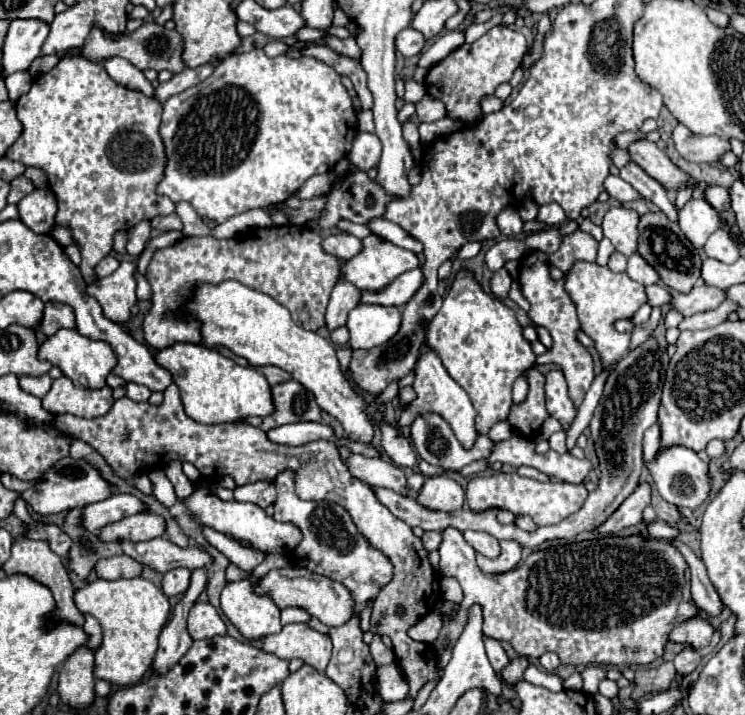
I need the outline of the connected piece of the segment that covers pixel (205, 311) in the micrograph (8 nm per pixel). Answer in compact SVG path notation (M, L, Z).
M224 280L220 284L208 284L202 282L194 288L192 296L188 298L186 304L180 306L178 312L174 312L178 318L184 320L196 320L200 322L200 332L202 332L202 344L208 348L216 348L216 346L224 346L228 350L232 350L236 356L246 358L252 366L278 366L286 372L290 372L294 376L294 380L298 380L302 386L306 386L306 390L310 390L318 402L318 406L326 412L330 412L344 428L346 436L350 440L362 442L362 444L370 444L374 438L374 426L370 422L370 416L366 414L366 402L352 390L350 382L346 380L346 376L340 372L338 368L338 358L336 358L336 350L334 346L324 340L322 336L318 336L316 332L304 330L300 328L292 318L290 312L278 304L274 298L270 298L268 294L256 292L248 286L244 286L238 280Z

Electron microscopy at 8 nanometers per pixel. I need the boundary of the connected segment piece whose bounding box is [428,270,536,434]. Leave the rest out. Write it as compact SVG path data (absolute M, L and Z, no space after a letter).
M468 270L458 272L440 312L430 320L428 344L440 354L448 374L468 392L478 412L478 434L486 434L492 424L508 418L512 384L536 362L536 354L522 336L522 326L516 322L514 312L498 298L488 296Z

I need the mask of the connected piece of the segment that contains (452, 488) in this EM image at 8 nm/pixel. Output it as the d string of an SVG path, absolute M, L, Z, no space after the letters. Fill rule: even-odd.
M434 476L424 482L416 502L428 510L454 512L454 510L460 510L464 504L464 490L452 478Z

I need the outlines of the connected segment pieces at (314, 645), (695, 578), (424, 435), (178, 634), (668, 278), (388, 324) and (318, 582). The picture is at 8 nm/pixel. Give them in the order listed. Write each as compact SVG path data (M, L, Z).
M286 624L278 634L264 638L264 652L278 658L300 658L318 672L324 672L330 660L332 642L326 634L320 634L308 624Z
M672 540L674 546L678 546L678 550L684 554L690 570L692 570L692 598L698 604L700 610L704 610L708 616L720 616L724 604L722 598L718 596L714 584L708 578L706 566L702 562L702 558L698 558L686 544L682 544L680 540Z
M426 414L426 416L418 416L414 422L412 422L412 430L410 430L410 438L414 442L414 448L416 452L422 456L422 460L426 460L428 464L434 464L434 466L440 466L448 472L460 472L466 464L470 464L470 460L478 460L478 458L486 458L486 454L490 454L490 446L494 444L490 438L486 436L478 436L474 446L470 450L466 450L458 438L454 438L454 432L450 428L450 424L440 418L438 414Z
M206 566L192 572L190 588L182 596L182 600L174 606L172 618L164 626L164 630L158 638L158 652L156 652L156 658L154 658L154 668L158 672L174 666L174 662L178 662L186 654L186 650L190 648L192 638L186 630L186 618L188 618L188 612L190 612L192 604L198 600L200 592L206 588L206 582L208 582L208 568Z
M646 212L640 216L638 232L638 254L660 274L660 280L678 292L690 292L700 278L702 260L698 250L690 246L690 240L682 234L678 222L672 222L664 212Z
M358 304L346 322L350 330L350 348L376 348L388 342L400 328L400 310L396 306Z
M292 564L286 568L270 570L260 580L256 580L254 592L258 596L270 596L280 610L302 608L326 626L342 626L352 618L352 598L350 598L350 592L340 582L334 582L326 576L314 574L310 570L302 570Z

